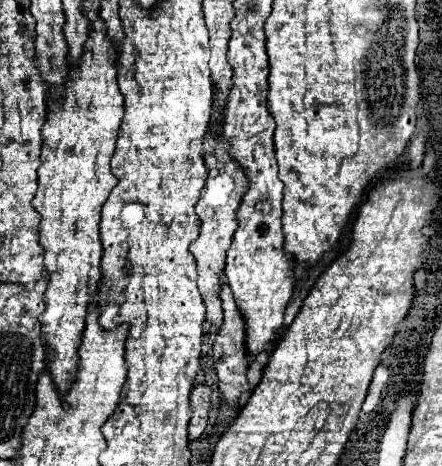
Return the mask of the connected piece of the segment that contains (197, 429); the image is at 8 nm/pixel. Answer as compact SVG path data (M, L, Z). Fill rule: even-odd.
M198 384L194 390L192 390L192 396L190 396L190 404L192 404L192 420L190 420L190 426L188 426L188 438L190 440L196 440L200 438L200 434L204 432L206 424L208 424L208 410L210 410L210 396L212 396L212 390L208 384Z

